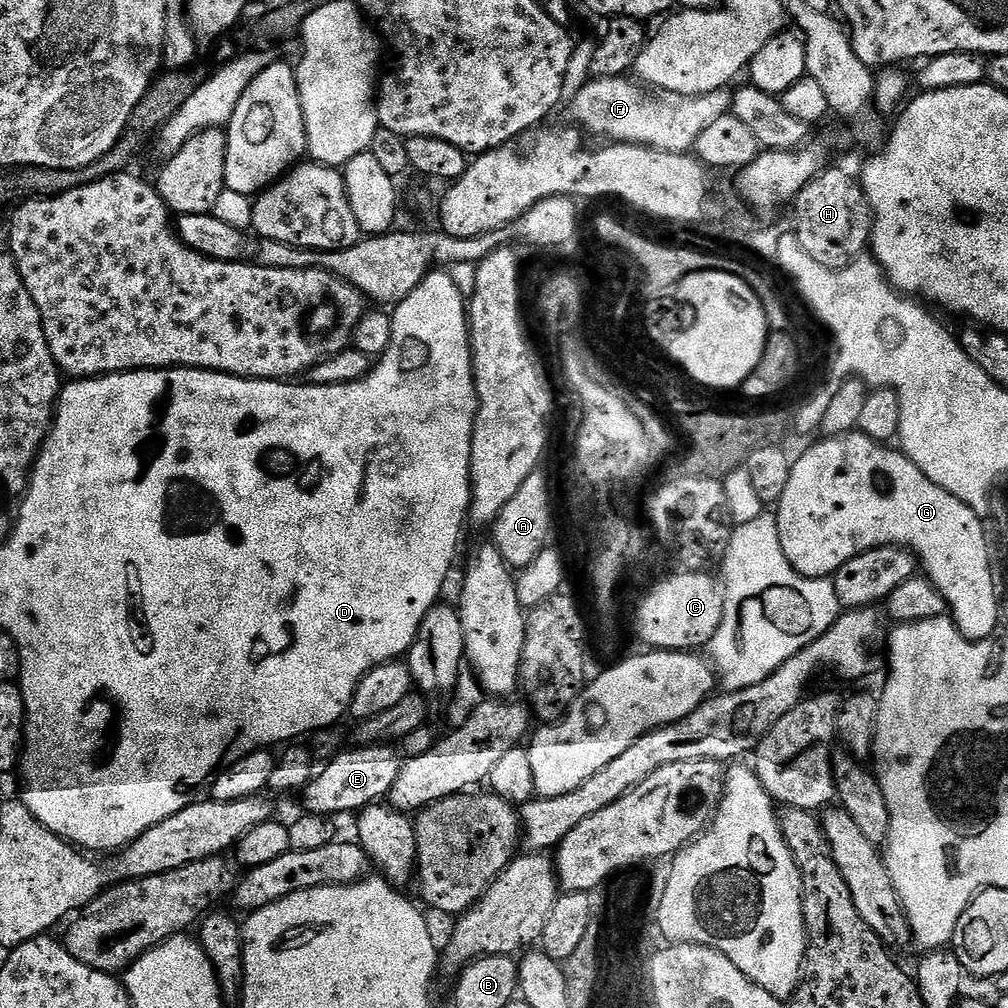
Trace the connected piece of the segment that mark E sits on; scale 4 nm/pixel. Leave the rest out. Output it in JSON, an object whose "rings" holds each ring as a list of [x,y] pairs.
{"rings":[[[390,744],[352,746],[341,750],[320,768],[321,772],[319,769],[313,775],[312,781],[304,788],[303,811],[333,818],[340,818],[343,812],[359,813],[361,808],[369,808],[391,793],[394,782],[398,782],[401,763],[401,753]]]}

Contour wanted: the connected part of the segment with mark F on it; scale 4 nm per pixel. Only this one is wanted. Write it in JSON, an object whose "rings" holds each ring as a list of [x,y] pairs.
{"rings":[[[624,76],[592,78],[570,103],[572,116],[577,120],[573,121],[585,133],[605,136],[603,139],[608,142],[644,144],[663,152],[688,154],[695,149],[702,130],[732,111],[734,96],[728,88],[701,96],[679,96],[673,92],[649,94],[639,83],[631,84],[628,80]]]}

